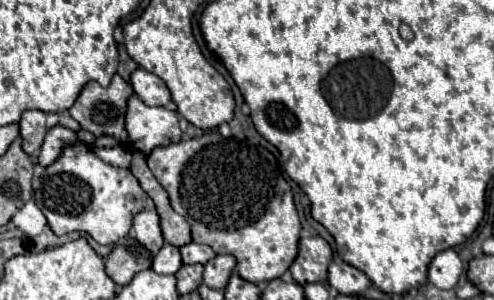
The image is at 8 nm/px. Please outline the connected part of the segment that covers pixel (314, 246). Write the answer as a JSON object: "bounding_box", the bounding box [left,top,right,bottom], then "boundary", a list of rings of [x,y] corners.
{"bounding_box":[290,236,332,284],"boundary":[[[320,236],[300,238],[298,256],[290,266],[290,272],[298,284],[326,282],[330,262],[332,262],[332,248],[324,238]]]}

